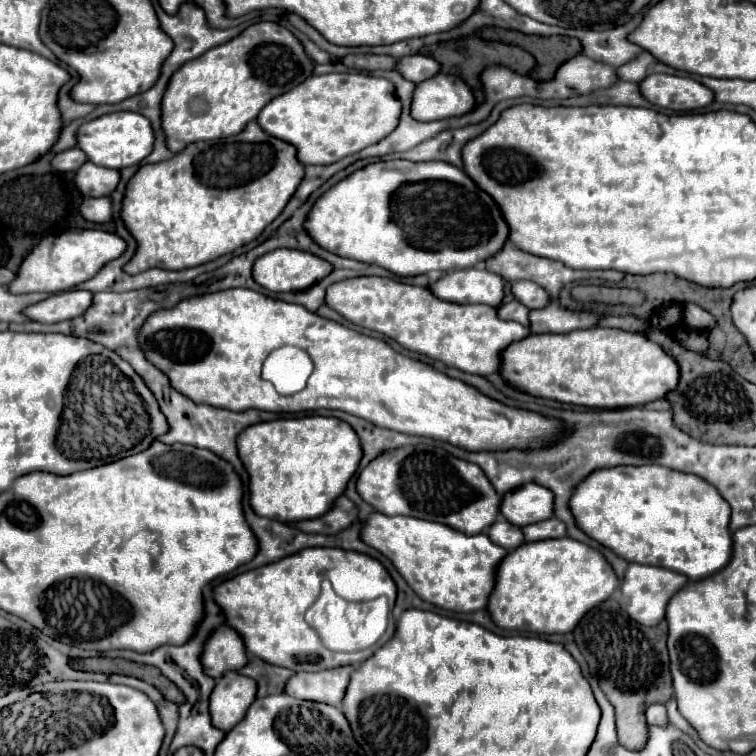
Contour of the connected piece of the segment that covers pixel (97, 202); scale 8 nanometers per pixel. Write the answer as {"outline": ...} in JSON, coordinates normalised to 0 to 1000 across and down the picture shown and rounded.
{"outline":[[[111,262],[106,270],[106,283],[127,296],[148,294],[148,265],[146,262]]]}

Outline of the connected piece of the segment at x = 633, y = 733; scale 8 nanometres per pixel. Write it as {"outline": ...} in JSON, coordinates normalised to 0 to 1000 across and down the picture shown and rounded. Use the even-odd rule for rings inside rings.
{"outline":[[[810,791],[778,810],[772,823],[759,833],[759,847],[780,881],[780,892],[794,902],[796,915],[815,937],[817,979],[831,992],[849,992],[857,981],[854,937],[862,931],[884,931],[892,921],[881,844],[881,823],[868,831],[849,831]]]}

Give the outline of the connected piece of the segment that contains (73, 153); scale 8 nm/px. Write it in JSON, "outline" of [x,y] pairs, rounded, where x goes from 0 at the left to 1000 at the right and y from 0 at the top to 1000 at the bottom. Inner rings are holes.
{"outline":[[[93,196],[87,201],[79,201],[69,212],[69,222],[74,228],[101,228],[111,214],[116,214],[114,204],[106,196]]]}

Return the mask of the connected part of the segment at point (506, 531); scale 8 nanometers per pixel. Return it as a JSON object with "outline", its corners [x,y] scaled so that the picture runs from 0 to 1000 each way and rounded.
{"outline":[[[659,685],[659,693],[653,693],[653,698],[646,701],[646,709],[653,714],[653,720],[661,720],[669,728],[680,728],[688,720],[693,720],[690,701],[667,685]]]}

